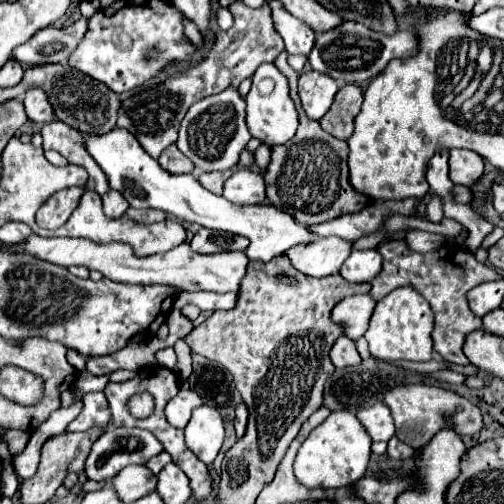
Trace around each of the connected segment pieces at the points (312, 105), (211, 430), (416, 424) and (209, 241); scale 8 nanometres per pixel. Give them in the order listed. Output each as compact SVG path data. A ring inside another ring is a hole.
M311 69L311 71L301 73L301 77L299 77L299 97L301 97L303 109L305 109L305 113L307 113L309 119L319 121L319 119L329 111L329 107L331 107L333 97L335 97L337 91L339 91L337 83L335 83L329 75L321 75L319 71L313 71L313 69Z
M207 405L195 409L185 427L185 443L203 463L211 465L223 445L223 419L219 411Z
M405 385L405 387L395 387L391 391L385 393L385 405L389 405L393 419L395 419L395 427L397 427L397 437L401 441L405 441L407 445L421 449L425 447L425 443L429 443L429 439L439 431L445 429L447 421L453 425L453 429L459 435L475 435L481 431L483 419L481 419L481 411L469 403L465 397L453 393L453 391L445 391L441 387L433 387L433 385Z
M199 229L191 241L191 247L197 253L221 253L221 251L245 251L249 241L245 237L213 231L213 229Z

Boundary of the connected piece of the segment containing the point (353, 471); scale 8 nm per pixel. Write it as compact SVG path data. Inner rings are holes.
M333 411L301 445L295 459L295 475L305 487L347 487L365 475L369 455L371 439L361 421L349 411Z

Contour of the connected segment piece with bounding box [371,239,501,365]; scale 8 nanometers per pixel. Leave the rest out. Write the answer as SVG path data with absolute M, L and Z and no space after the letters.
M391 239L391 241L385 241L383 245L379 245L379 251L385 257L385 267L371 281L371 285L373 285L371 297L375 301L379 301L387 293L391 293L393 289L403 287L403 285L411 285L413 289L417 289L427 299L427 303L431 305L431 311L435 315L435 329L433 329L435 351L451 363L467 365L469 361L461 351L463 341L465 341L467 333L481 329L483 323L482 319L475 316L469 309L465 293L483 281L501 279L501 275L495 269L491 269L483 263L477 263L477 259L473 257L471 251L463 251L463 247L455 245L455 243L443 245L439 251L431 251L431 253L423 255L423 253L411 251L407 247L405 239Z

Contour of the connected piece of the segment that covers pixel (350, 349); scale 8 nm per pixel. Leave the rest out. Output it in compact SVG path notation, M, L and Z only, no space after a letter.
M341 335L333 349L331 349L331 361L335 367L347 367L347 365L357 365L361 363L361 357L357 353L357 347L355 347L355 341L349 339L347 335Z

